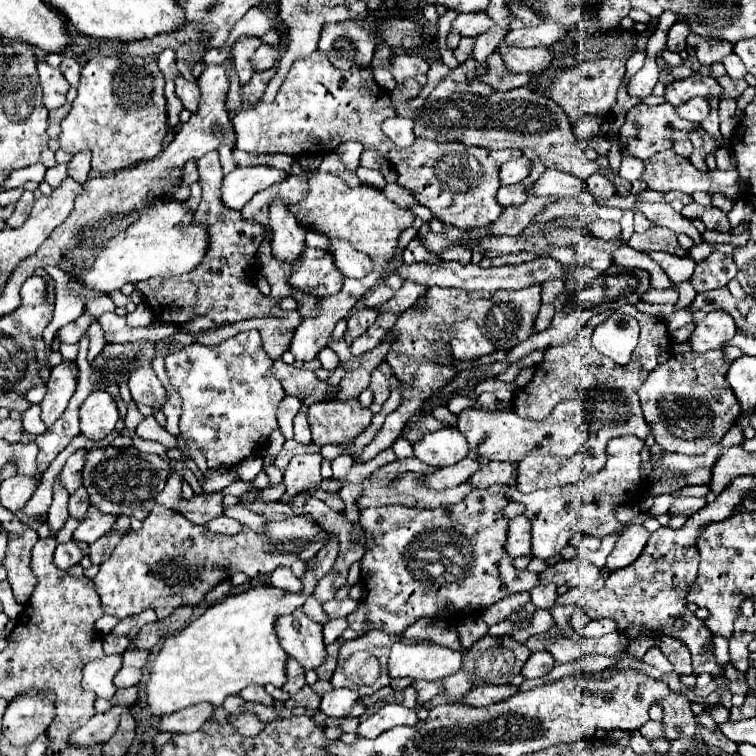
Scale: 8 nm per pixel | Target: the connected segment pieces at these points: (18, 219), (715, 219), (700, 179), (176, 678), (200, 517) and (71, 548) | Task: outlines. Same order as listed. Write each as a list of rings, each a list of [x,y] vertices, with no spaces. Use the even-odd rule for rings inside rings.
[[[25,190],[23,192],[23,196],[19,198],[19,202],[17,202],[17,206],[15,206],[15,212],[7,218],[7,226],[9,228],[19,228],[19,226],[23,226],[23,222],[27,220],[27,216],[29,216],[29,210],[31,210],[31,206],[33,206],[33,192],[29,192],[29,190]]]
[[[689,204],[683,208],[681,212],[685,218],[699,218],[707,230],[717,230],[717,232],[729,232],[733,226],[727,220],[727,214],[723,210],[719,210],[717,206],[703,206],[703,204]]]
[[[665,150],[645,160],[641,180],[647,184],[647,190],[660,193],[679,191],[693,194],[704,191],[713,194],[721,186],[735,185],[739,174],[736,169],[711,170],[709,174],[703,174],[687,158],[675,154],[673,150]]]
[[[331,534],[329,542],[317,552],[317,560],[319,566],[313,570],[307,570],[303,580],[303,592],[301,594],[283,594],[281,590],[273,588],[273,586],[259,586],[253,588],[249,592],[237,594],[237,596],[229,596],[223,602],[211,606],[203,616],[199,616],[197,620],[193,620],[189,626],[183,628],[177,634],[171,634],[165,638],[161,652],[157,654],[153,668],[149,672],[149,680],[147,680],[147,708],[151,710],[151,714],[163,716],[163,714],[171,714],[177,710],[183,710],[187,706],[199,704],[199,702],[209,702],[211,706],[219,708],[223,706],[223,700],[227,696],[239,694],[243,688],[255,684],[255,686],[267,686],[273,684],[275,688],[281,688],[285,684],[285,660],[287,654],[281,648],[277,636],[275,636],[275,620],[281,614],[289,614],[295,608],[303,606],[303,602],[307,600],[307,596],[313,594],[317,582],[321,580],[321,576],[325,572],[331,570],[331,566],[335,564],[339,554],[339,544],[337,544],[337,536]]]
[[[205,494],[205,496],[193,496],[191,500],[183,500],[181,512],[187,520],[191,520],[193,524],[205,524],[215,516],[223,514],[221,508],[221,494]]]
[[[69,540],[65,544],[59,544],[59,548],[55,550],[55,556],[53,556],[53,562],[55,562],[55,566],[59,566],[59,570],[69,570],[71,566],[79,564],[81,558],[83,558],[81,548],[73,540]]]

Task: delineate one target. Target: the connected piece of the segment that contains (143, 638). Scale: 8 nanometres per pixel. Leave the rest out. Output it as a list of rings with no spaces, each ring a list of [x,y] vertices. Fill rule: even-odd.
[[[181,606],[177,610],[177,616],[173,614],[173,616],[165,618],[165,620],[157,620],[157,622],[147,624],[145,628],[141,628],[141,632],[133,638],[133,646],[137,650],[151,650],[151,648],[157,646],[157,642],[163,636],[167,636],[167,634],[171,634],[175,630],[181,630],[183,626],[189,624],[189,620],[191,620],[191,606]]]

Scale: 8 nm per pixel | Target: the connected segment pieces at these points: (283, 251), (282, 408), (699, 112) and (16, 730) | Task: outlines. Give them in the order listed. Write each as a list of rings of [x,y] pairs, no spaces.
[[[275,198],[269,208],[269,230],[273,256],[293,264],[293,260],[305,250],[305,228],[299,226],[297,218],[283,200]]]
[[[285,396],[283,402],[279,404],[279,430],[286,440],[293,439],[293,421],[299,410],[301,410],[301,398],[297,396]]]
[[[695,96],[693,100],[687,100],[685,104],[681,104],[677,108],[677,114],[685,120],[693,120],[693,122],[701,122],[707,114],[709,114],[709,102],[701,96]]]
[[[31,692],[27,696],[17,696],[3,716],[3,736],[17,748],[27,746],[47,730],[53,716],[55,706],[51,694],[41,696]]]

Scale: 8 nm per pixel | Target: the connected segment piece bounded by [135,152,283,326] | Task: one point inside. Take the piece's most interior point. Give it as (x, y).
(216, 288)

